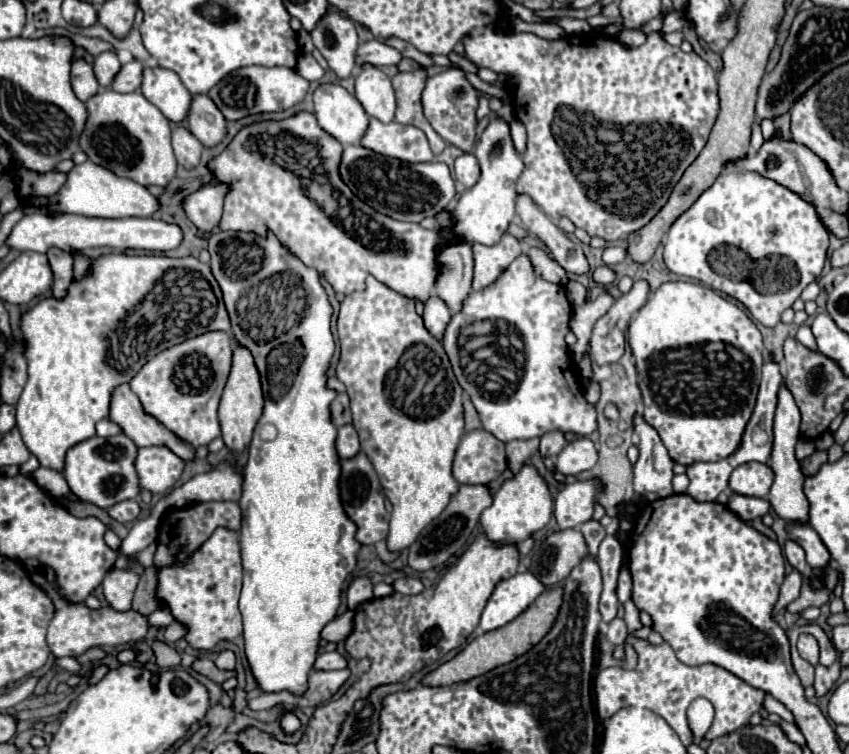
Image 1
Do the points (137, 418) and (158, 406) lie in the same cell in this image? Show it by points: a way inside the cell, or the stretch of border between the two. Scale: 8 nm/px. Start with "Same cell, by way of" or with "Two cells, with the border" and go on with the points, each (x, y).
Two cells, with the border (129, 383), (134, 394), (139, 396), (144, 410), (156, 418), (158, 422), (161, 422), (170, 432), (178, 436), (178, 438), (192, 444), (194, 448)

